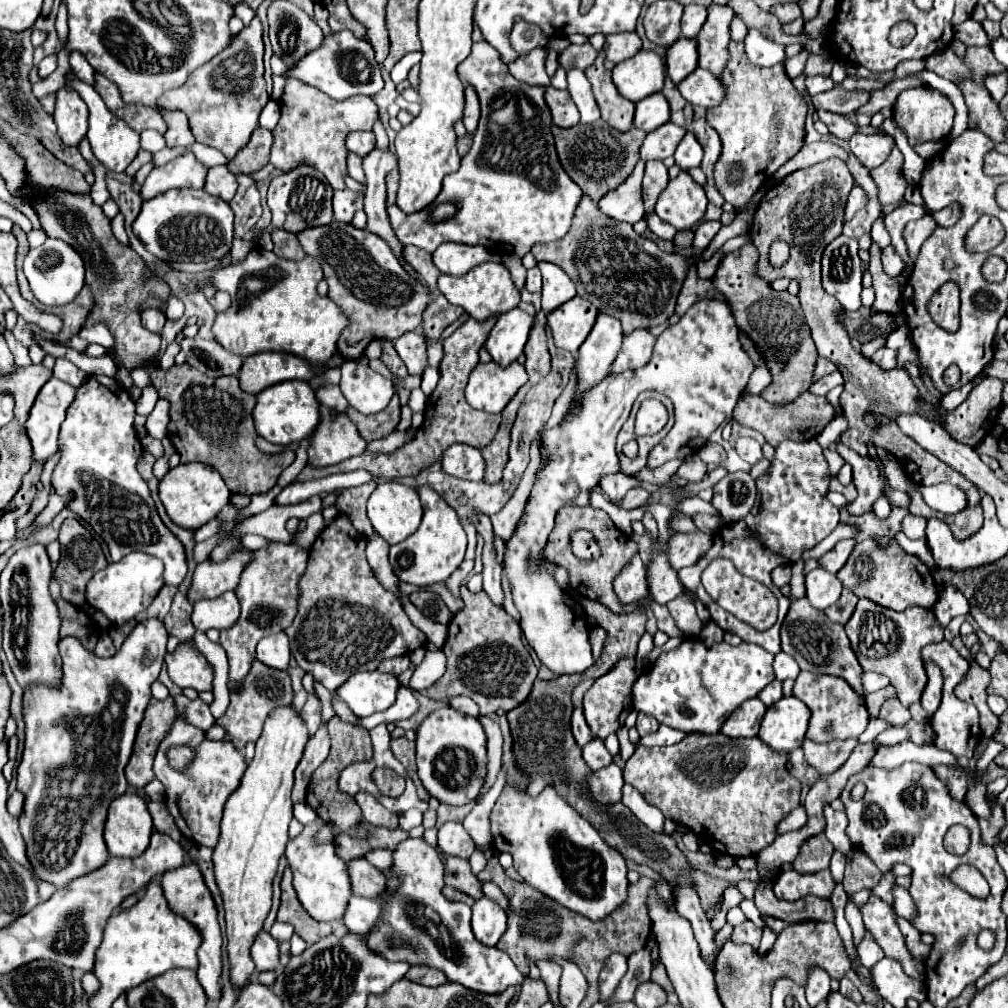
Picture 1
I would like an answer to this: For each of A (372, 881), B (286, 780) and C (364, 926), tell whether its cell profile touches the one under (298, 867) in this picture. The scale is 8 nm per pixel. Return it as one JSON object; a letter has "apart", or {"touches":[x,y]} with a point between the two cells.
{"A":{"touches":[348,878]},"B":{"touches":[285,846]},"C":{"touches":[345,907]}}

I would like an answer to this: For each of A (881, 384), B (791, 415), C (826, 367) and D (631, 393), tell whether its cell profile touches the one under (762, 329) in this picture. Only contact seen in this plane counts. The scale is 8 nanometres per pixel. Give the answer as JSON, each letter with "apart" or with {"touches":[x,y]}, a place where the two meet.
{"A":{"touches":[807,324]},"B":{"touches":[784,403]},"C":{"touches":[813,367]},"D":{"touches":[732,314]}}

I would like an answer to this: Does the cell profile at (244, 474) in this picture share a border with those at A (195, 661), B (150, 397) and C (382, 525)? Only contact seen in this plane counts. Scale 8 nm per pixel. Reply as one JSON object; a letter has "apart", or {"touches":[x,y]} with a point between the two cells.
{"A":"apart","B":{"touches":[155,389]},"C":"apart"}

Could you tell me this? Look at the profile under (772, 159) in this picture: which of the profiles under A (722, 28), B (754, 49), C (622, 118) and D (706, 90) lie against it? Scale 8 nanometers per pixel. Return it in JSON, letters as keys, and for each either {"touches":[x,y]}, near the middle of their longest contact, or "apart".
{"A":{"touches":[726,58]},"B":{"touches":[754,64]},"C":"apart","D":{"touches":[727,96]}}

